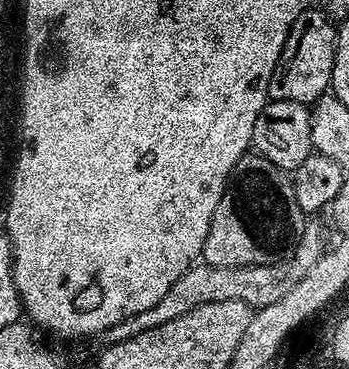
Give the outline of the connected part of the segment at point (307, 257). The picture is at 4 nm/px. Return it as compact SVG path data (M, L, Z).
M313 228L307 229L298 241L293 254L281 262L264 264L263 266L207 266L195 264L190 267L172 288L168 288L168 296L164 300L152 304L145 312L136 312L136 316L125 318L111 330L106 331L104 338L107 343L123 342L132 336L140 336L140 332L148 332L152 328L160 328L160 324L168 324L168 320L176 320L176 316L184 316L184 312L192 312L192 308L200 308L200 304L220 304L220 300L240 300L255 311L273 304L286 292L291 291L296 283L304 277L310 268L324 253L322 238Z

